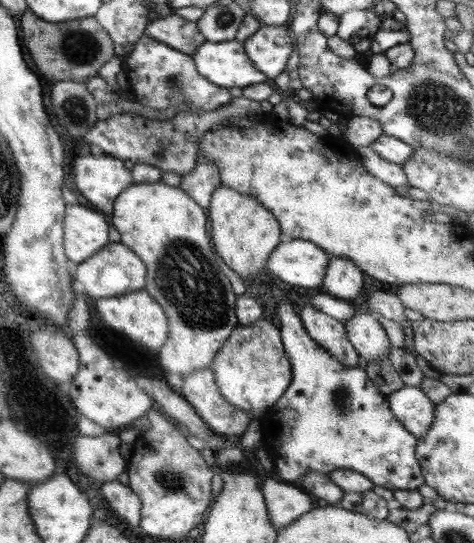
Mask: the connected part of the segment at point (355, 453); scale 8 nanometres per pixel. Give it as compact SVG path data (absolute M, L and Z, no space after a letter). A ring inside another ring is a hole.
M273 291L279 299L275 315L279 321L280 341L285 356L291 365L291 380L283 395L260 419L263 431L262 445L267 451L281 482L299 486L309 471L328 475L335 469L349 469L363 475L373 486L388 490L417 490L423 485L423 475L414 456L416 437L411 435L391 414L386 396L378 392L375 385L358 367L345 368L328 355L301 325L299 316L293 312L289 302L281 298L281 291Z

